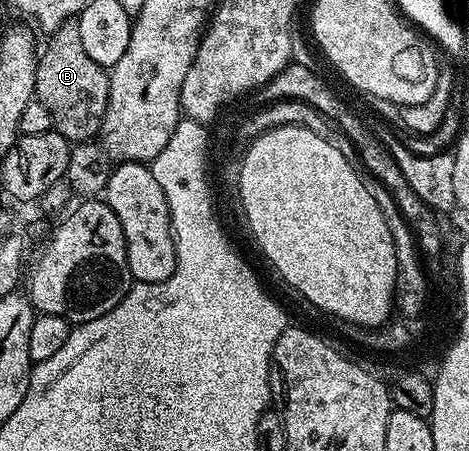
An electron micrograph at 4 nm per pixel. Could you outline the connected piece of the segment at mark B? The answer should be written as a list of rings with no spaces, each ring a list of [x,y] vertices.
[[[68,22],[46,37],[47,49],[42,49],[39,65],[35,75],[35,99],[40,100],[53,114],[54,131],[60,132],[65,139],[72,142],[91,142],[99,135],[99,127],[103,125],[105,110],[109,102],[108,69],[102,68],[93,58],[89,58],[85,46],[81,42],[81,30],[78,23]]]

